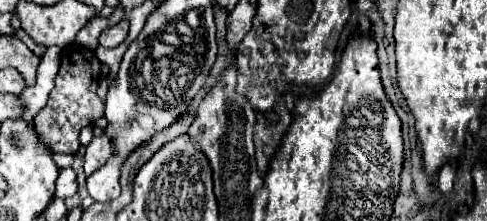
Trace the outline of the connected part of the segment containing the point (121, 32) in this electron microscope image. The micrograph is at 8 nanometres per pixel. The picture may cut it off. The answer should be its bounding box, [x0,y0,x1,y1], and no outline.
[98,17,130,49]

